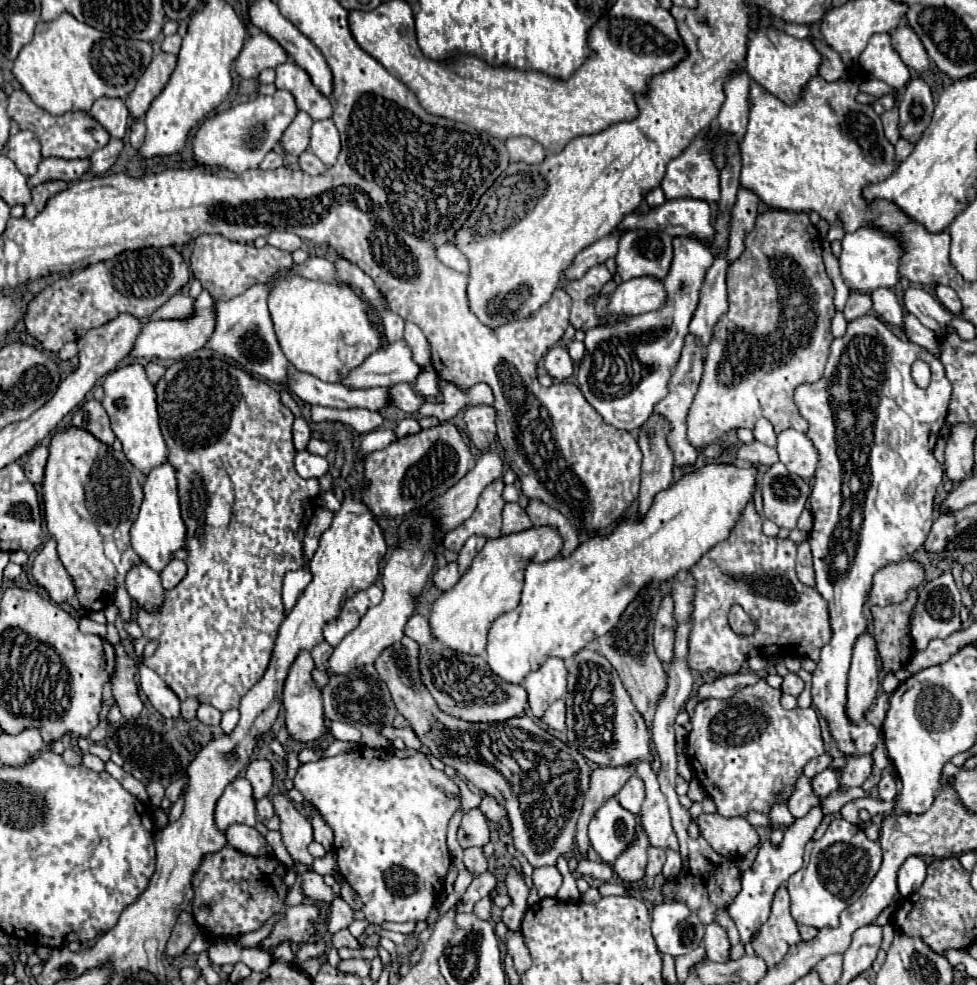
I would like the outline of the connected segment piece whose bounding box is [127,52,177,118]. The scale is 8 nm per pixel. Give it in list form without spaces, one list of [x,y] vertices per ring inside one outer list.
[[[157,52],[149,64],[149,68],[139,78],[135,90],[127,98],[127,108],[133,118],[141,118],[151,102],[161,94],[165,84],[169,82],[169,76],[173,74],[173,68],[177,66],[175,54]]]

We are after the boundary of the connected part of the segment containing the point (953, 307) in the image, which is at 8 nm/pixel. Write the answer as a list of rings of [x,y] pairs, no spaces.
[[[937,286],[937,298],[949,312],[953,312],[955,316],[961,314],[961,300],[959,300],[959,296],[957,296],[957,292],[953,288]]]

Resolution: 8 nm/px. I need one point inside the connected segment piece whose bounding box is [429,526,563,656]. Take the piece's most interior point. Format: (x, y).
(459, 619)

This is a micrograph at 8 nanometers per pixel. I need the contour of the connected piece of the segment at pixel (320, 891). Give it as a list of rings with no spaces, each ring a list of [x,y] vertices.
[[[313,870],[309,872],[295,872],[301,878],[301,892],[309,898],[315,898],[319,902],[331,904],[333,900],[333,890],[323,882],[323,876],[315,874]]]

